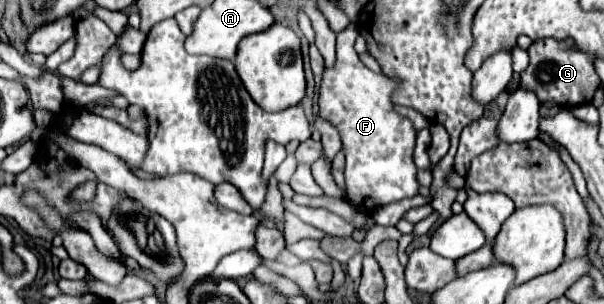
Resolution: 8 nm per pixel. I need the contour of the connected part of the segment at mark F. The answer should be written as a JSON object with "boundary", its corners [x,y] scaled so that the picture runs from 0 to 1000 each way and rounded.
{"boundary":[[[589,82],[560,109],[556,207],[540,227],[530,280],[530,385],[540,385],[565,451],[573,503],[573,661],[593,707],[619,707],[623,688],[692,641],[689,543],[682,530],[689,431],[682,405],[652,365],[646,332],[656,273],[636,240],[613,234],[593,188],[586,135]]]}

